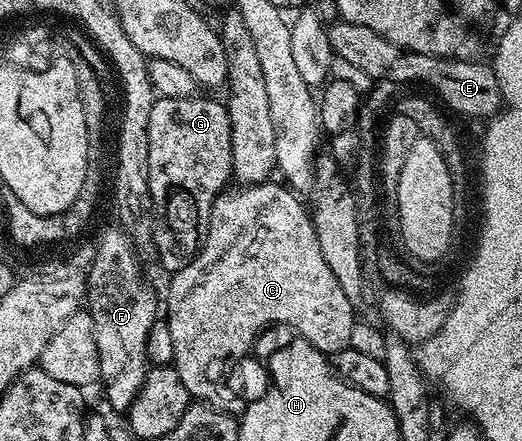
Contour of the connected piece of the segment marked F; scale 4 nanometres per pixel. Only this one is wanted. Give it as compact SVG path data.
M114 229L103 232L101 243L96 244L96 249L92 263L87 267L87 310L91 321L95 321L95 345L99 345L99 387L105 390L105 399L110 409L125 413L135 401L151 366L147 357L147 333L159 319L157 295L152 285L145 280L146 272L143 270L141 256L126 231Z

